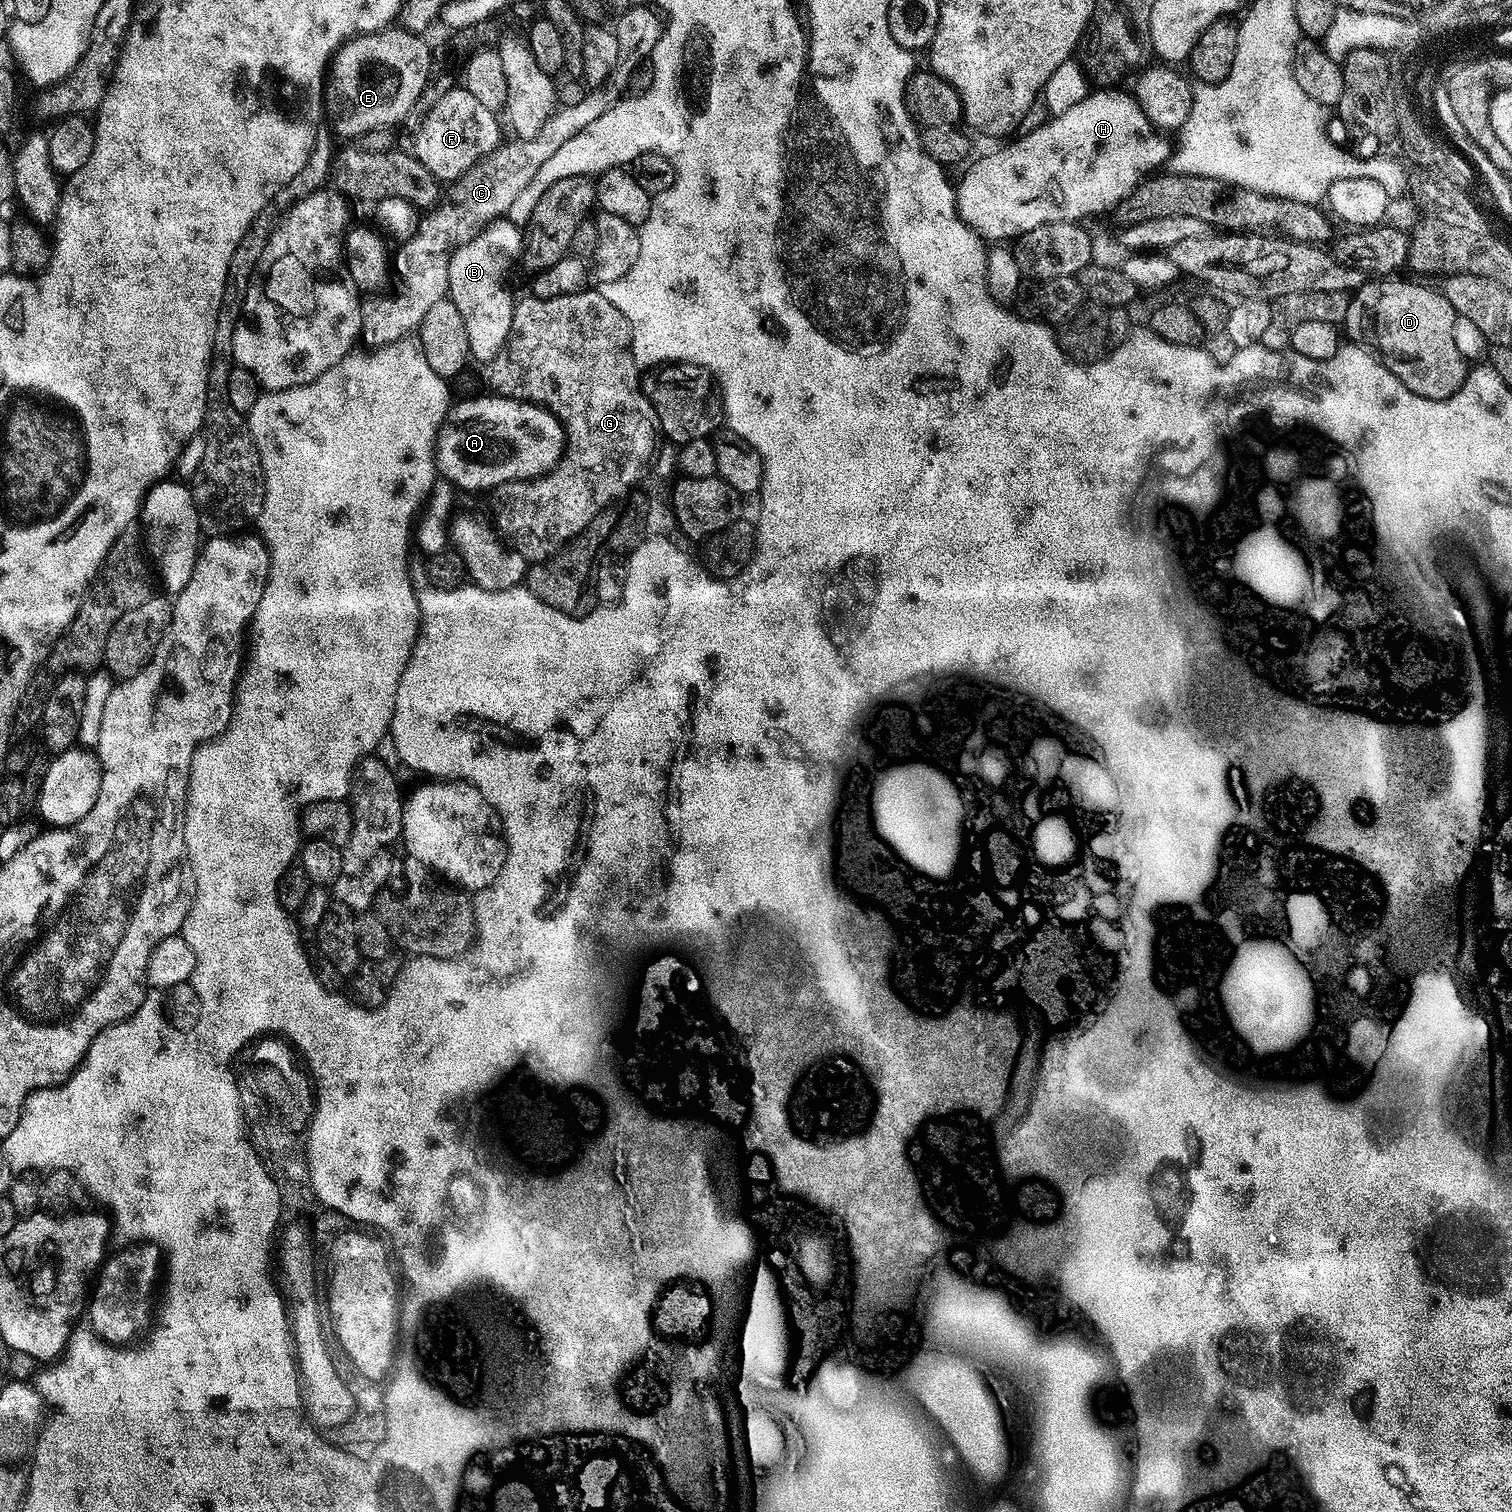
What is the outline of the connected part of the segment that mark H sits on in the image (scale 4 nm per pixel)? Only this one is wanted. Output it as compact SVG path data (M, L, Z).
M1108 86L1103 90L1089 91L1070 110L1053 115L1047 124L1025 131L1021 140L1013 139L1008 142L1013 144L981 160L973 159L963 169L965 172L960 184L955 185L956 209L962 222L966 222L966 226L970 226L985 241L1008 242L1026 230L1034 230L1034 226L1059 220L1080 222L1085 219L1083 216L1094 216L1106 208L1113 209L1124 200L1141 180L1157 169L1154 167L1167 159L1170 144L1160 136L1152 136L1153 125L1148 123L1135 95L1131 91L1120 90L1119 87Z

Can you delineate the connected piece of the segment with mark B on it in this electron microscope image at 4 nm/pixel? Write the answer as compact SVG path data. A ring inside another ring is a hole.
M507 217L488 222L471 238L457 246L448 259L448 298L459 311L473 361L489 364L502 350L513 322L515 299L503 288L506 276L514 262L523 257L523 231Z

